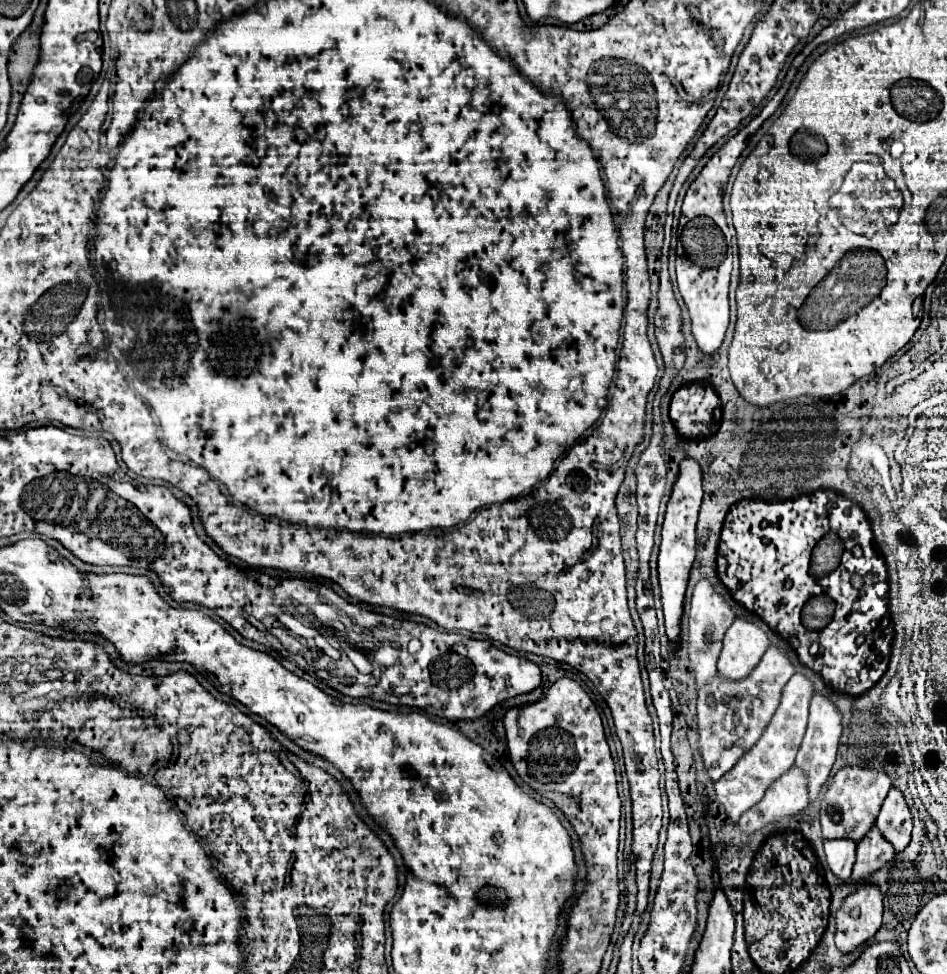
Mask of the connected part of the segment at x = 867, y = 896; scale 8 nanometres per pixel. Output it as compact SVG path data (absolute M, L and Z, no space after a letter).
M860 886L836 914L836 946L850 954L882 926L882 894L874 886Z

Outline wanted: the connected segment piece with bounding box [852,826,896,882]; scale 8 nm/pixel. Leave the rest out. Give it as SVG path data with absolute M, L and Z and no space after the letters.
M874 826L858 846L852 880L862 882L862 880L870 878L876 870L880 870L884 864L888 864L894 858L894 854L896 854L894 848L888 846L888 842L882 838L878 828Z

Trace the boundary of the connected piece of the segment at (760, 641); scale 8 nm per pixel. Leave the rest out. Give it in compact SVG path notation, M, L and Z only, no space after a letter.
M736 618L724 634L724 648L718 660L718 672L730 682L740 682L764 656L770 642L766 634L744 618Z

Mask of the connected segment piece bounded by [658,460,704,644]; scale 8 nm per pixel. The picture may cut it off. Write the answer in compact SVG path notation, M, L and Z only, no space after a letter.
M682 460L680 474L674 484L664 526L662 526L662 544L660 544L660 556L658 556L658 576L660 576L660 588L662 588L662 604L664 604L664 618L666 618L666 634L672 640L672 644L678 642L680 634L680 616L684 606L684 592L688 584L688 574L692 568L692 562L696 558L696 520L698 510L702 502L702 474L700 466L696 466L694 460Z

